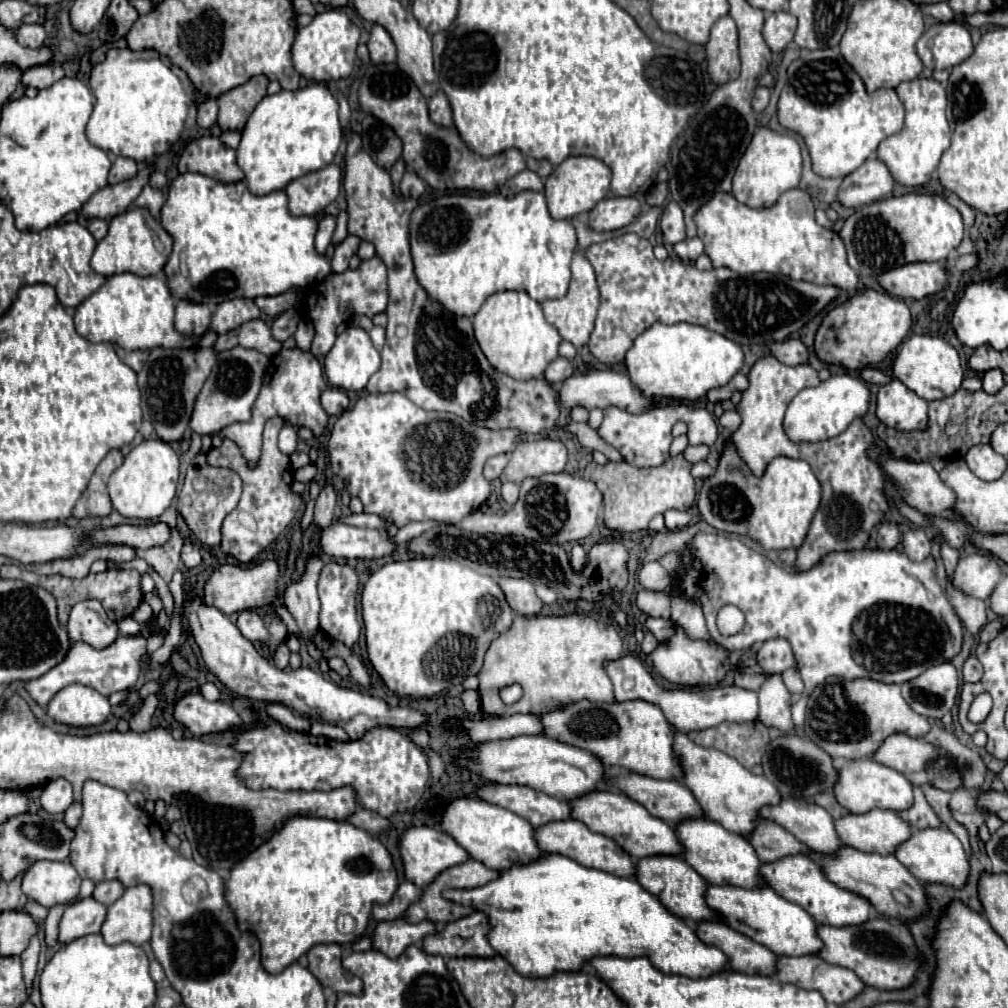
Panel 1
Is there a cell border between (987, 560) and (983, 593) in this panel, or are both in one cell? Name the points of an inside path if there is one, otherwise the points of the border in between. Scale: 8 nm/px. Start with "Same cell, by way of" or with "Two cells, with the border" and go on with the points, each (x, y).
Same cell, by way of (974, 572)

